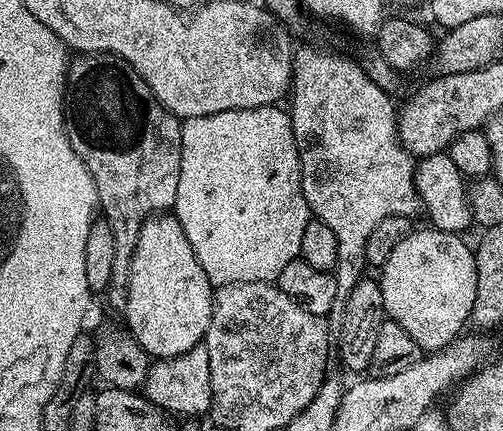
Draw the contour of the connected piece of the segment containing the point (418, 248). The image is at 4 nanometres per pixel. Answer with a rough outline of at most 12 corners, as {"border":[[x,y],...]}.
{"border":[[408,231],[377,276],[386,319],[424,353],[468,327],[472,245]]}

